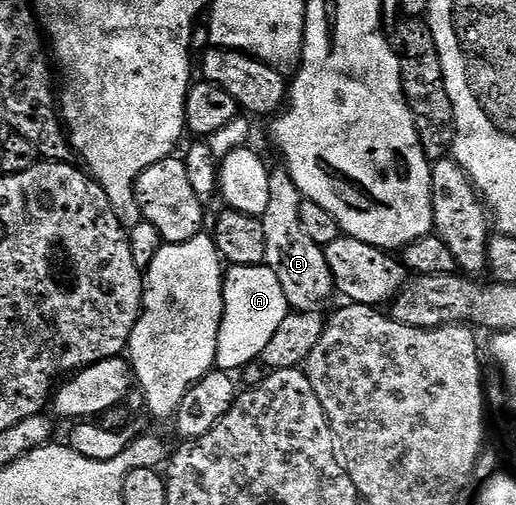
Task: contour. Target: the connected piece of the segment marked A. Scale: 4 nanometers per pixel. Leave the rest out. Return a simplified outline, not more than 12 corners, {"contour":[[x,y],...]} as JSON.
{"contour":[[264,265],[224,270],[216,368],[252,366],[291,311]]}

